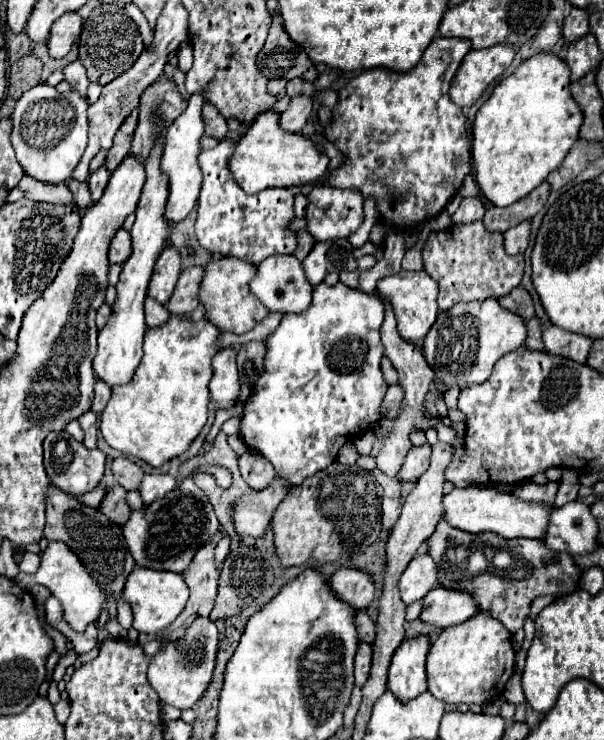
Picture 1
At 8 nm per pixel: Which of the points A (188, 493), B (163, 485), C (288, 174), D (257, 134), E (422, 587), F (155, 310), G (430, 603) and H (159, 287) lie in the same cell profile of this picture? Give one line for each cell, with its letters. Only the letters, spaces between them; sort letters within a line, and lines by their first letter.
A
B
C D
E
F
G
H

